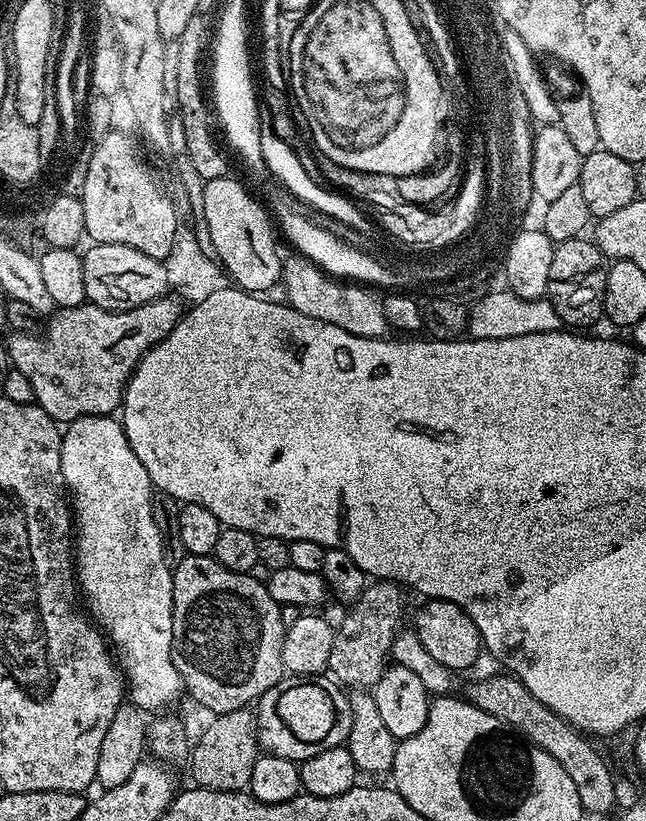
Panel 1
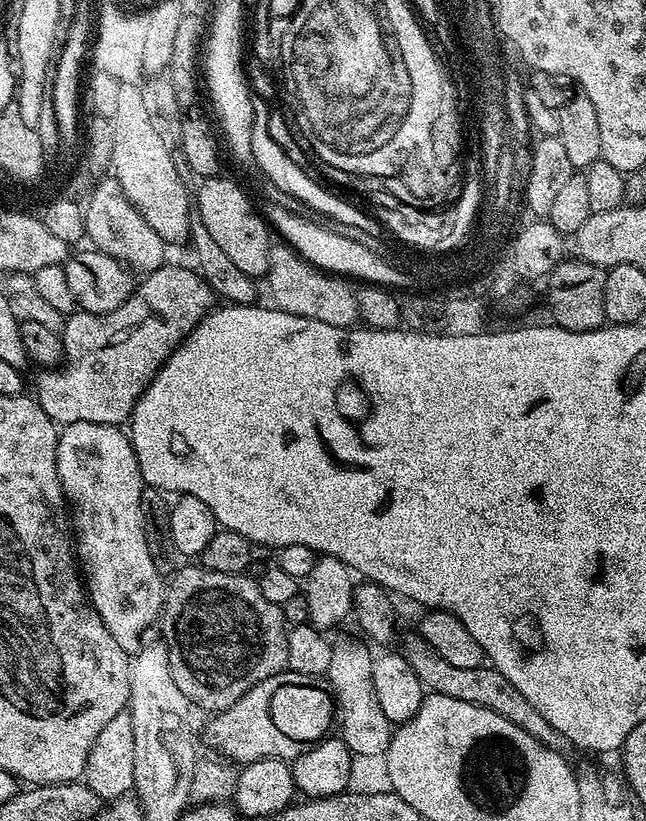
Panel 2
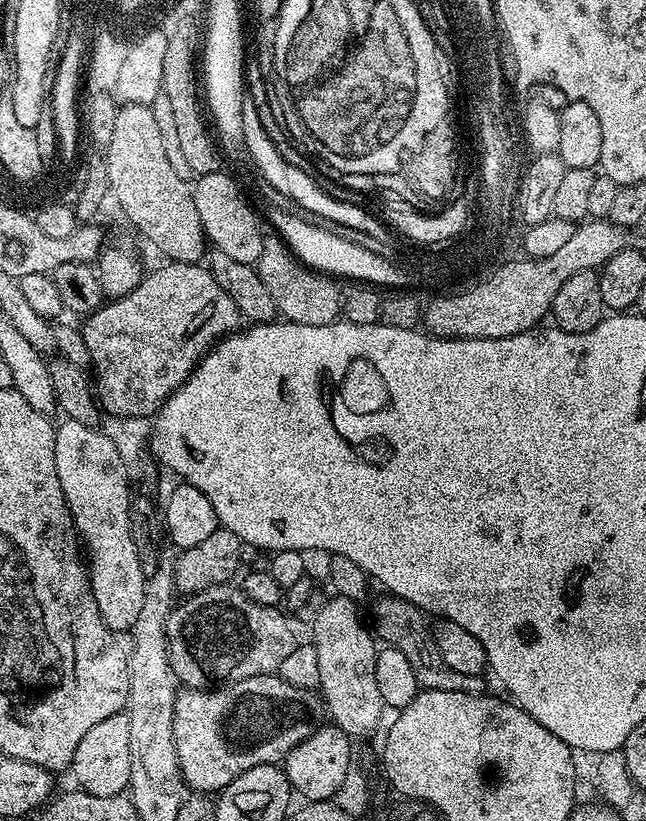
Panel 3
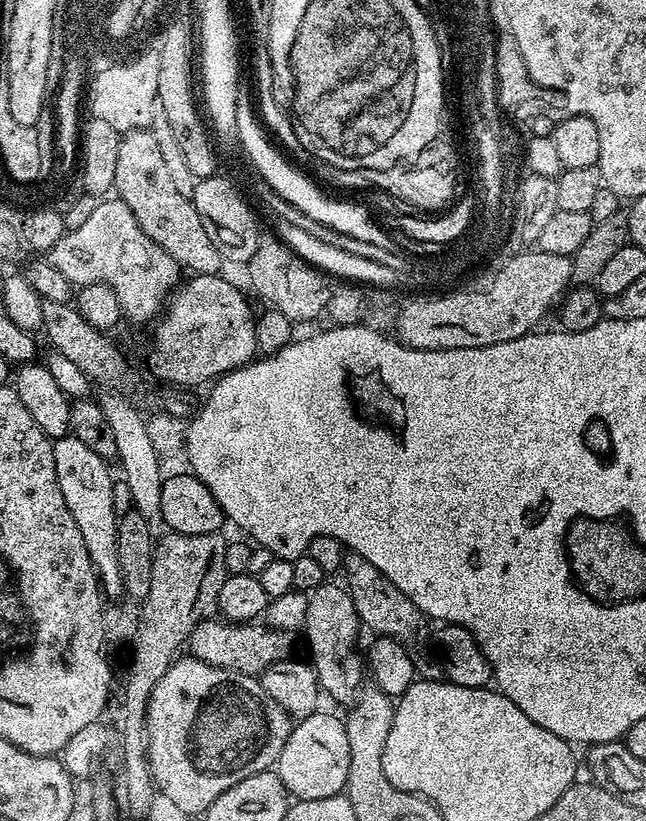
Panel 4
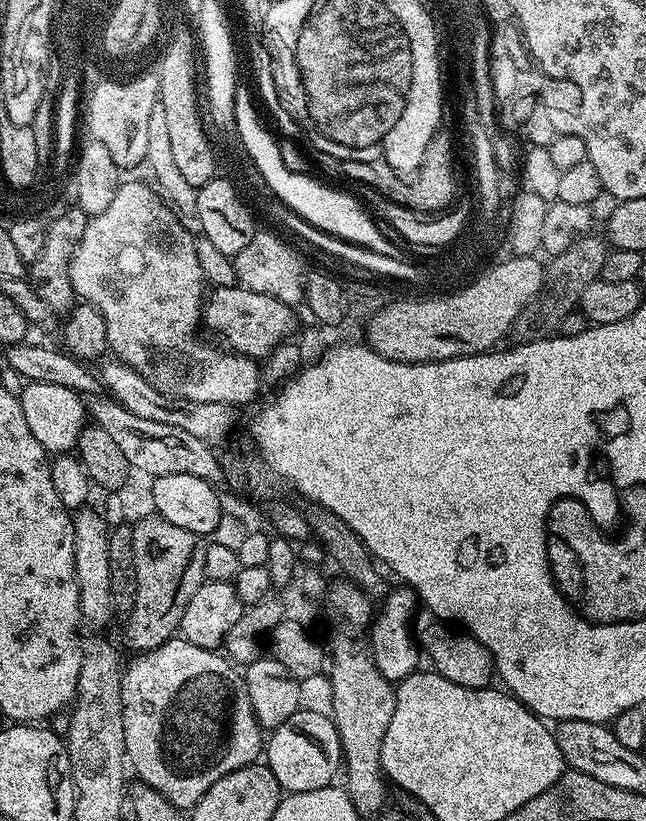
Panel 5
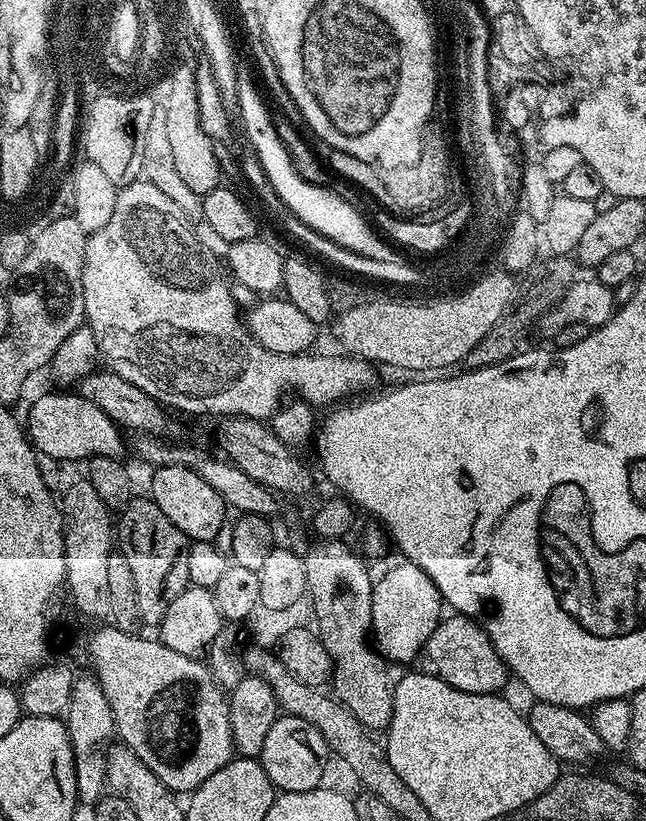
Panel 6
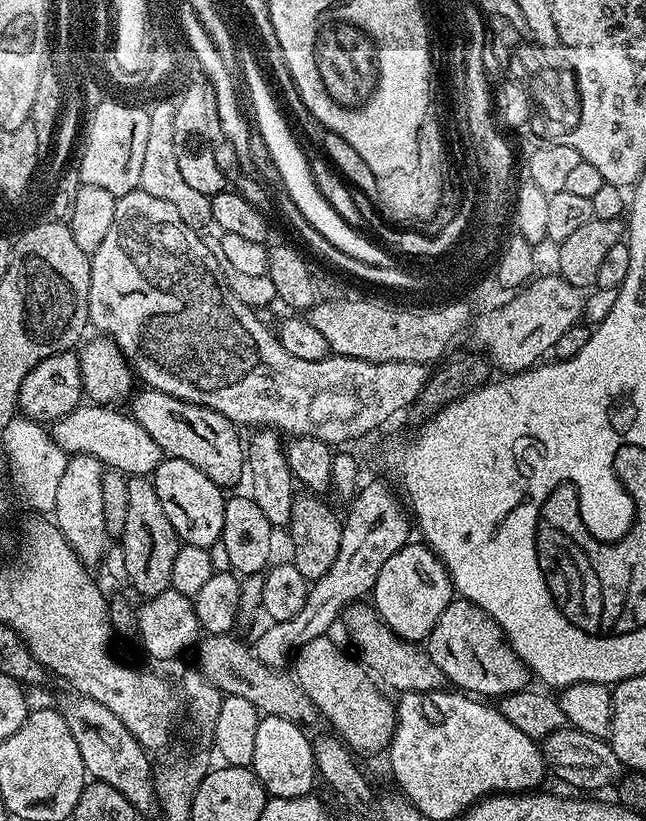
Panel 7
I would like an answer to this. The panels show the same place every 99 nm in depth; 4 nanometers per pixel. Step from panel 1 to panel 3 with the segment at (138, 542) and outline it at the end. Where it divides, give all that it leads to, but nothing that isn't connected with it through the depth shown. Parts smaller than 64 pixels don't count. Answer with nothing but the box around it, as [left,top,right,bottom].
[54,419,146,634]

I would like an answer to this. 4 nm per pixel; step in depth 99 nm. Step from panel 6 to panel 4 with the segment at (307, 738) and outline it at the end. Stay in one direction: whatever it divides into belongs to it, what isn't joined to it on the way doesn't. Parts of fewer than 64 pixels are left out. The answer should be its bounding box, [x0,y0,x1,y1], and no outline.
[274,710,350,800]

